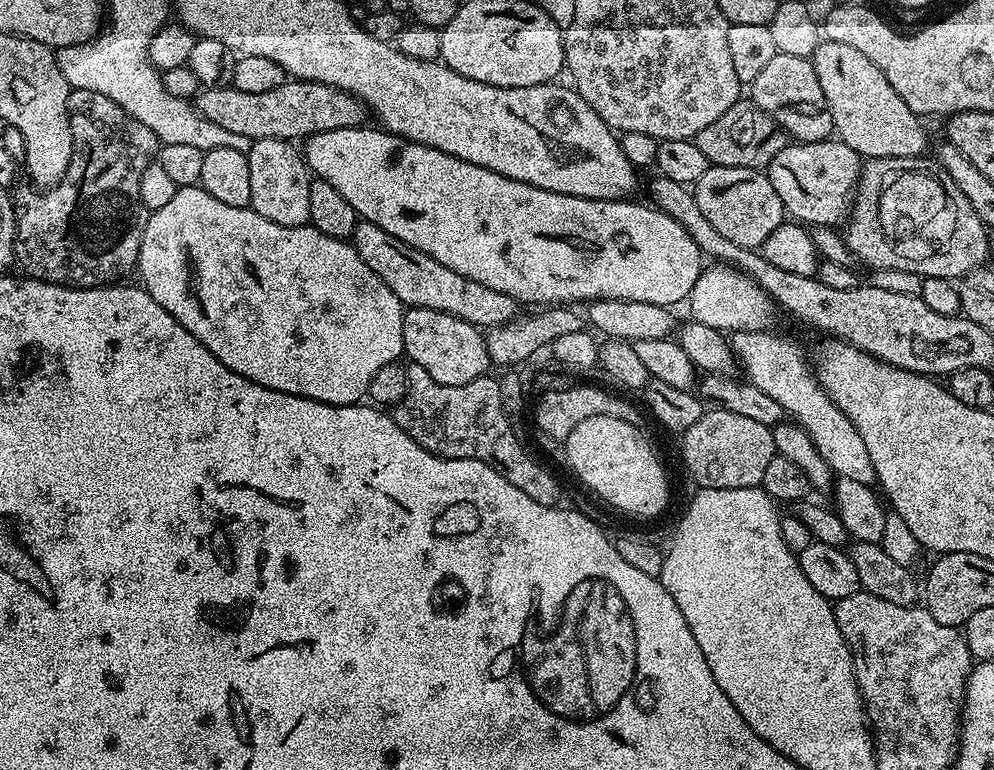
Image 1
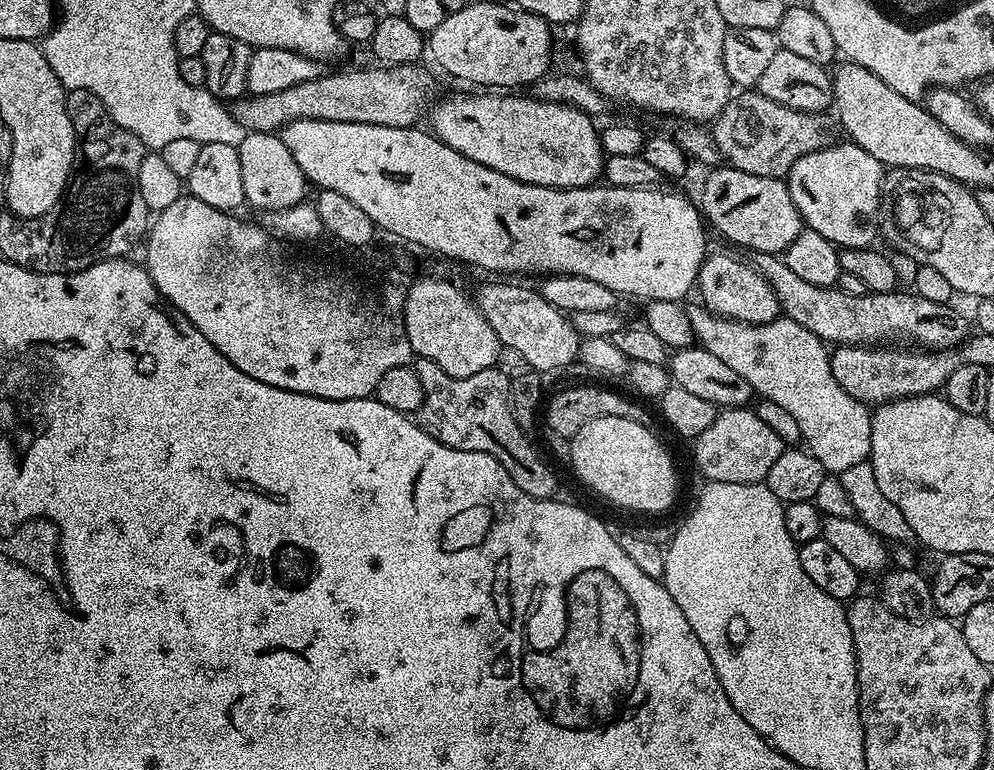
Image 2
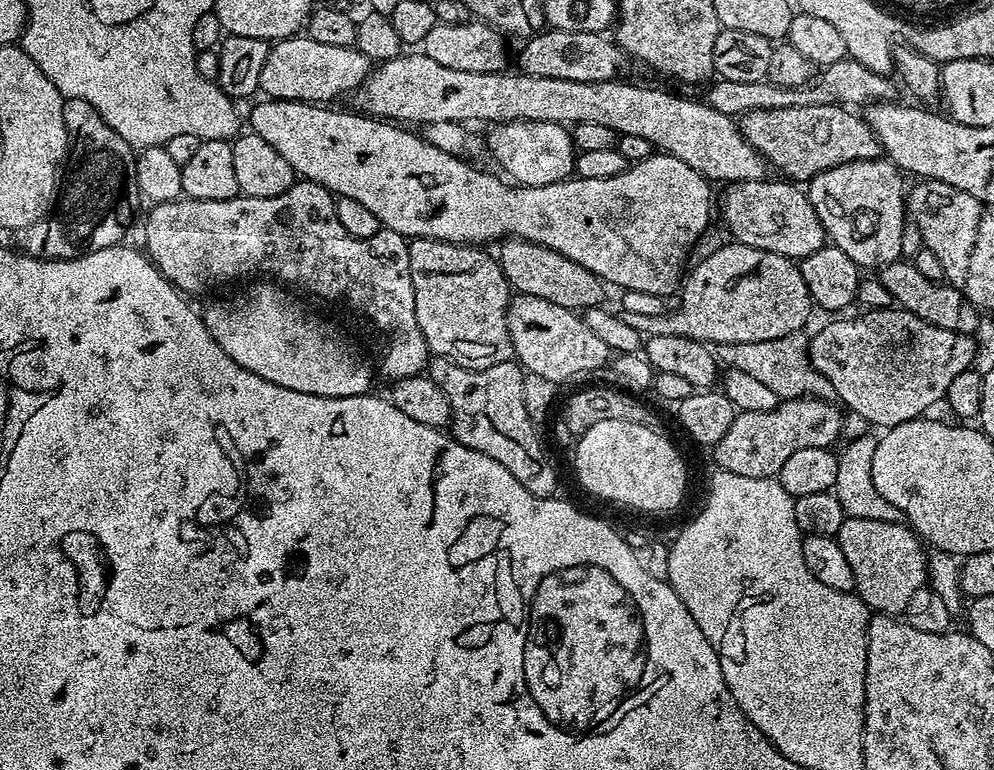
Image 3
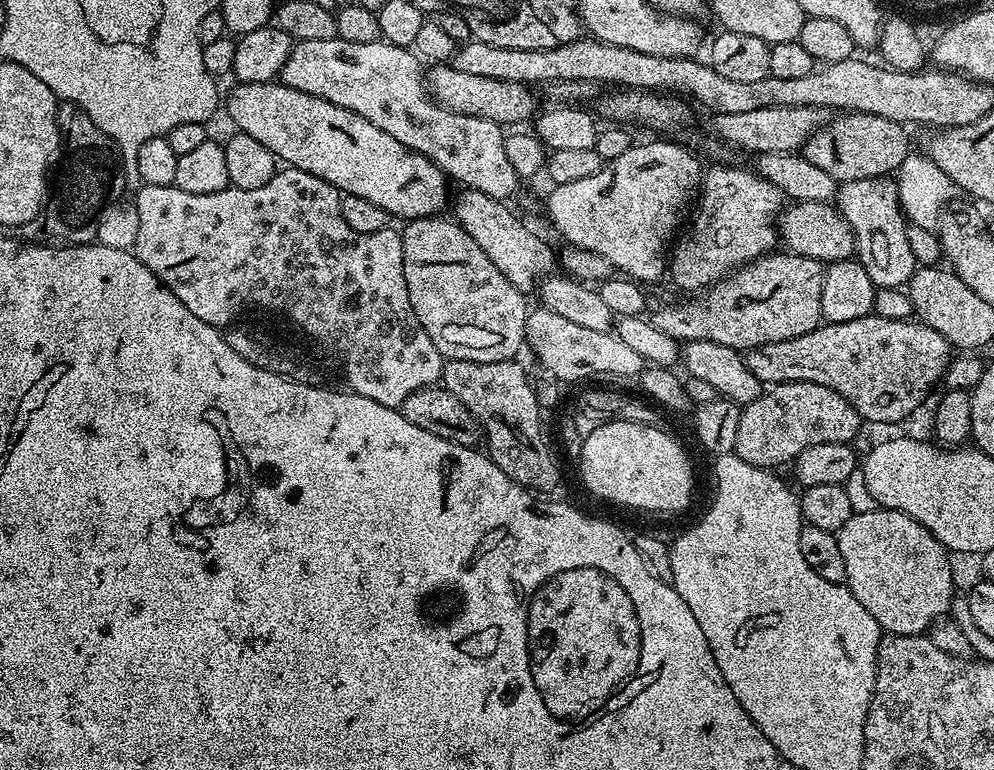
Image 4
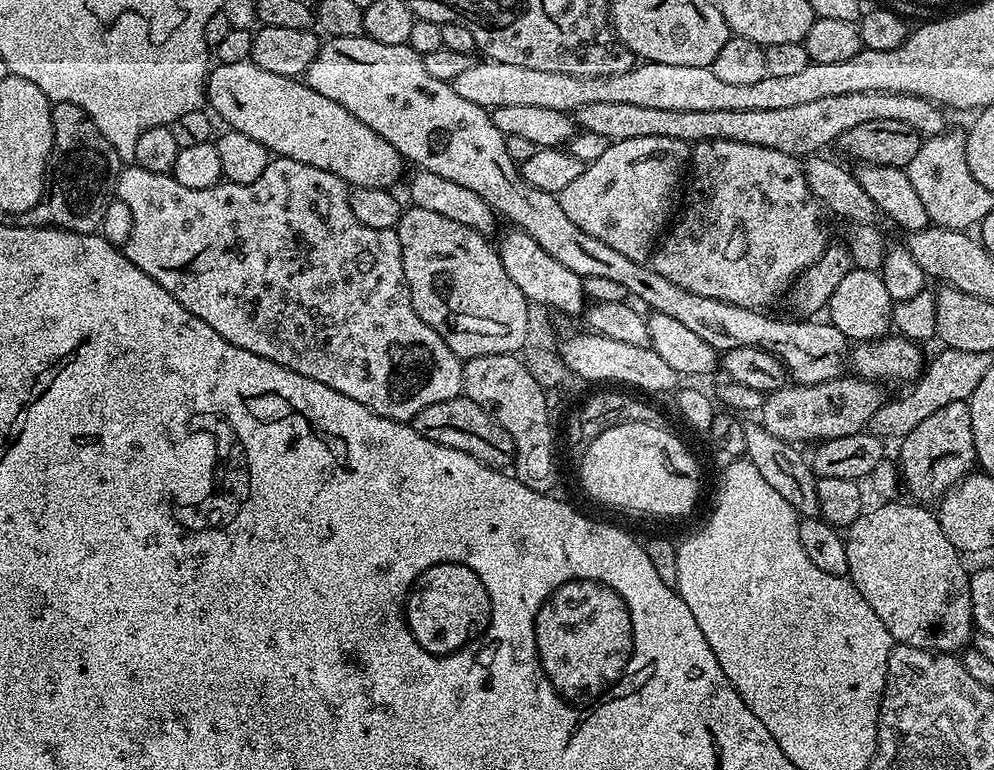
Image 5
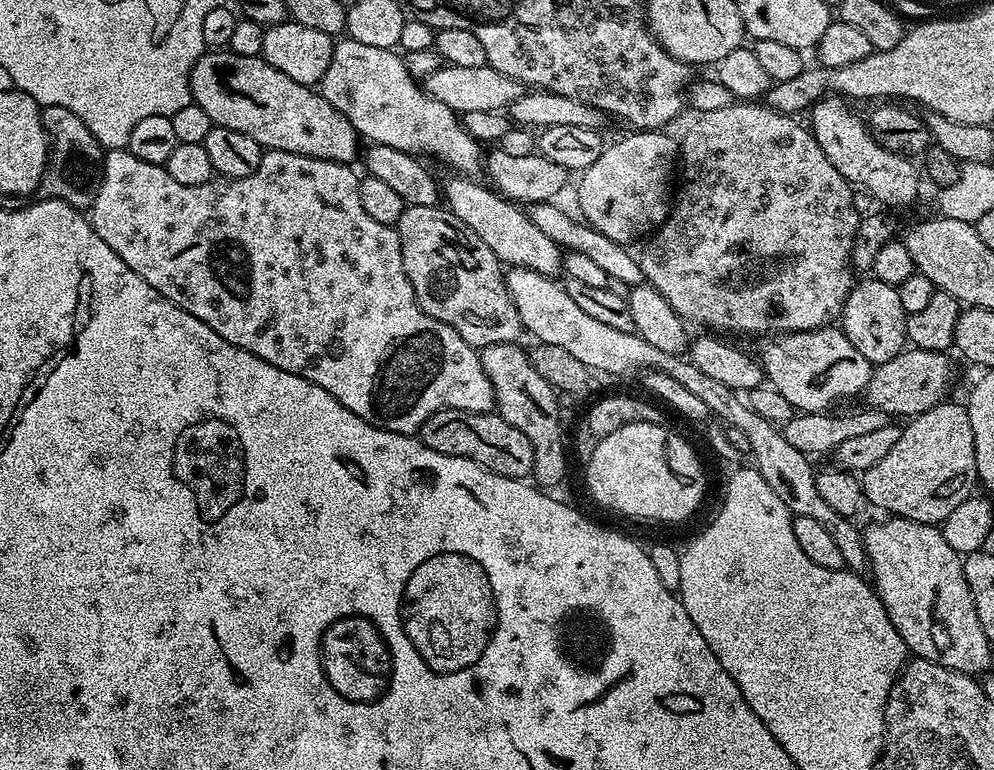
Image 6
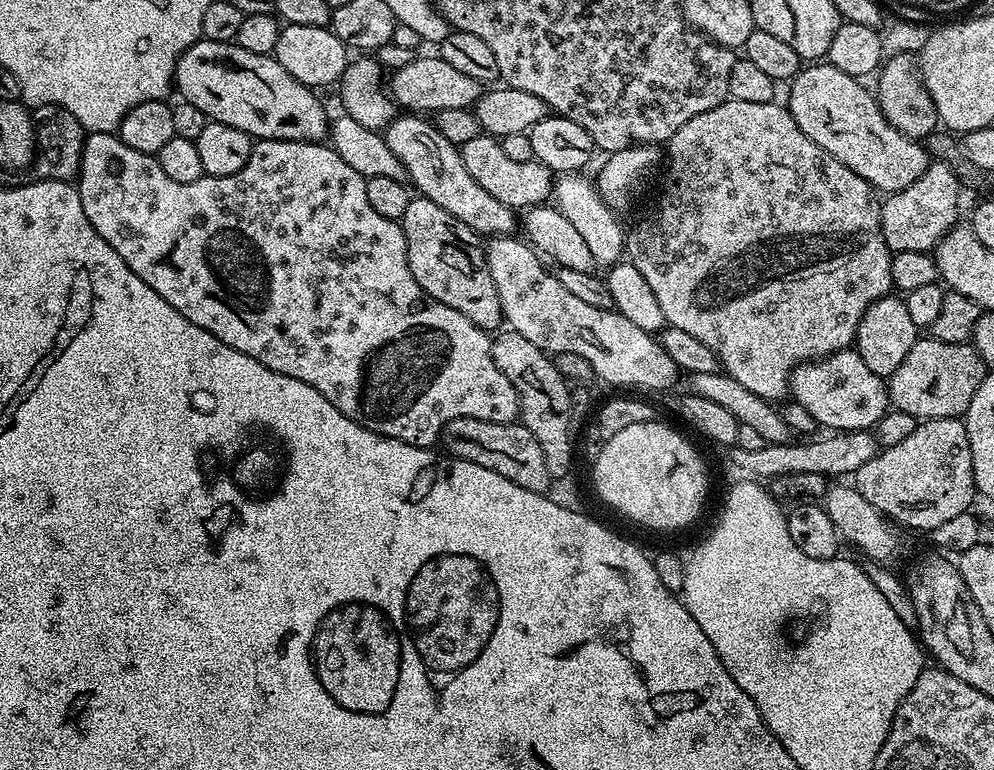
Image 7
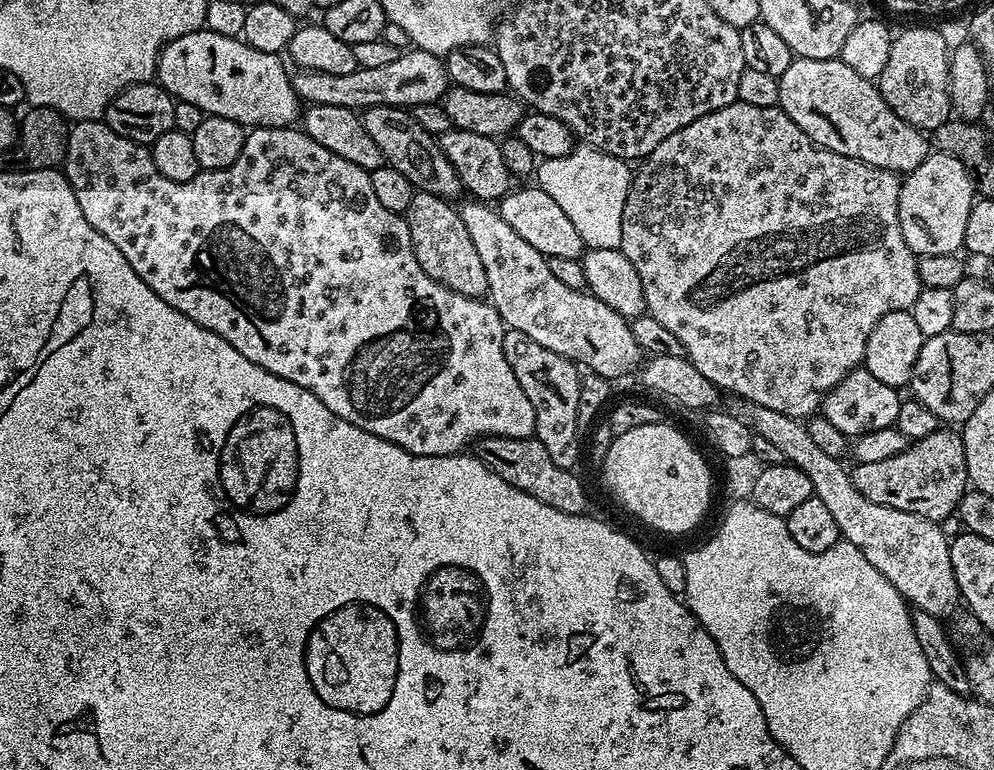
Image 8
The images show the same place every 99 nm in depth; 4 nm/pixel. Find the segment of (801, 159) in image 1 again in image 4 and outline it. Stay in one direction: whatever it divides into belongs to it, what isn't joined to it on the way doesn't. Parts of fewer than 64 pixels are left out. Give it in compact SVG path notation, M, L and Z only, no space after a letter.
M879 176L878 178L845 180L837 187L834 207L840 217L852 228L856 243L855 259L859 260L860 265L866 270L866 274L870 274L870 282L877 288L904 288L908 279L916 272L918 265L914 253L910 251L910 241L906 238L908 224L900 208L895 179Z

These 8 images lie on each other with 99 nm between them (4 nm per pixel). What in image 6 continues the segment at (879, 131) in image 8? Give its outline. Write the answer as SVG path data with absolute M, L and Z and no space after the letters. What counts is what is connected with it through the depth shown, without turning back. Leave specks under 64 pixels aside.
M831 94L812 105L810 131L818 146L822 146L822 154L826 154L830 166L834 166L834 170L838 170L838 174L842 174L842 178L846 178L849 184L859 191L861 188L862 191L869 192L880 203L877 205L893 210L892 208L904 208L907 204L914 203L920 192L921 169L917 165L915 168L912 165L915 163L909 157L899 156L897 152L882 147L873 138L872 129L865 117L863 120L851 107L855 108L847 99Z

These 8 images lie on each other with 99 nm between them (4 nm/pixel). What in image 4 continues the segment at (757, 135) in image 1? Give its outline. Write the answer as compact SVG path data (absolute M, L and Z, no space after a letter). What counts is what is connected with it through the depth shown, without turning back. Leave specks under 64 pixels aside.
M845 112L829 119L804 143L802 155L813 166L826 170L838 182L858 178L891 177L900 169L910 154L905 125L890 118L878 118L878 114Z

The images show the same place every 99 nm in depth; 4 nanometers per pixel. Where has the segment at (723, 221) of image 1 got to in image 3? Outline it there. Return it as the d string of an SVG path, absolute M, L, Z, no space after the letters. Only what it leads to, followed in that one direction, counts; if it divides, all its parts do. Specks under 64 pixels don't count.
M769 178L766 180L755 180L754 182L738 182L727 185L723 189L724 197L718 200L718 216L724 219L728 232L737 244L754 246L758 250L770 250L774 254L782 254L787 260L797 262L804 260L814 250L825 247L826 237L824 227L814 214L814 206L810 206L807 191L795 183L784 178Z

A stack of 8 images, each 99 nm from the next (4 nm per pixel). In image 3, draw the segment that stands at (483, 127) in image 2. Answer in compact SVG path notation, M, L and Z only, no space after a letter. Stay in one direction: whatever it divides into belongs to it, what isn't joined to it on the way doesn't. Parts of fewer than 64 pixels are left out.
M506 122L497 124L486 136L486 148L492 151L500 163L499 171L509 181L525 188L550 186L559 180L569 179L576 167L576 144L571 131L563 124L554 122Z

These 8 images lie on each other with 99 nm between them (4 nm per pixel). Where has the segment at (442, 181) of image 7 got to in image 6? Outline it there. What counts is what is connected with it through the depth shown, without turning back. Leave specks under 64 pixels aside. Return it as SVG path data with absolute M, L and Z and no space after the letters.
M461 176L451 177L453 180L443 181L442 200L449 212L454 213L494 254L501 265L508 268L525 268L534 270L543 276L559 277L562 272L562 249L529 218L521 205L501 196L495 188L480 183L477 179Z

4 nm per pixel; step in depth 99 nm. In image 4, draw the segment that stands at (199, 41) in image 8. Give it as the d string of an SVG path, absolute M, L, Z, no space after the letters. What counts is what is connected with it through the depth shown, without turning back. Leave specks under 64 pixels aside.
M273 82L271 84L237 83L235 87L236 89L229 96L226 96L226 104L228 100L228 116L236 123L234 125L235 131L244 132L250 138L255 138L258 142L262 142L262 146L266 146L266 150L274 153L277 161L283 162L287 167L306 170L310 174L314 174L318 178L330 182L345 196L366 198L370 202L374 202L374 206L382 206L382 210L386 210L389 217L396 219L397 216L400 222L417 220L420 216L434 216L445 211L443 209L444 203L447 200L449 203L450 200L450 192L448 196L448 184L450 185L449 177L445 176L443 170L437 164L430 162L430 158L426 158L422 154L418 154L409 148L404 148L402 142L398 142L398 138L390 138L390 134L386 134L386 130L378 130L378 126L374 126L374 122L366 122L366 118L362 118L342 106L334 106L334 102L326 102L326 98L318 98L314 94L302 94L302 90L294 90L290 86L279 82Z

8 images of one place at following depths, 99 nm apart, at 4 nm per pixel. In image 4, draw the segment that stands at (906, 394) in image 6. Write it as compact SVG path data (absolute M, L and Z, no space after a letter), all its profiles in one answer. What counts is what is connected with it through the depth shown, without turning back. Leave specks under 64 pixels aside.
M790 380L787 384L771 385L754 402L741 407L734 454L750 466L776 470L779 464L791 465L806 446L822 442L852 444L860 427L860 416L842 394L830 386Z

